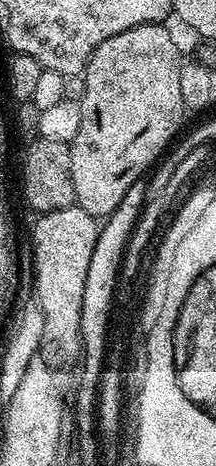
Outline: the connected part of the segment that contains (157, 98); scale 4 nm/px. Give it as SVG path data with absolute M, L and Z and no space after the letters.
M153 22L128 28L120 32L120 36L112 36L97 46L92 52L90 63L86 65L86 91L81 100L80 132L76 132L68 145L72 156L74 201L93 218L105 220L116 208L116 204L124 200L124 192L139 182L163 157L167 147L179 137L178 129L182 126L184 115L180 96L180 68L184 58L182 54L178 55L178 46L166 28L165 25Z

